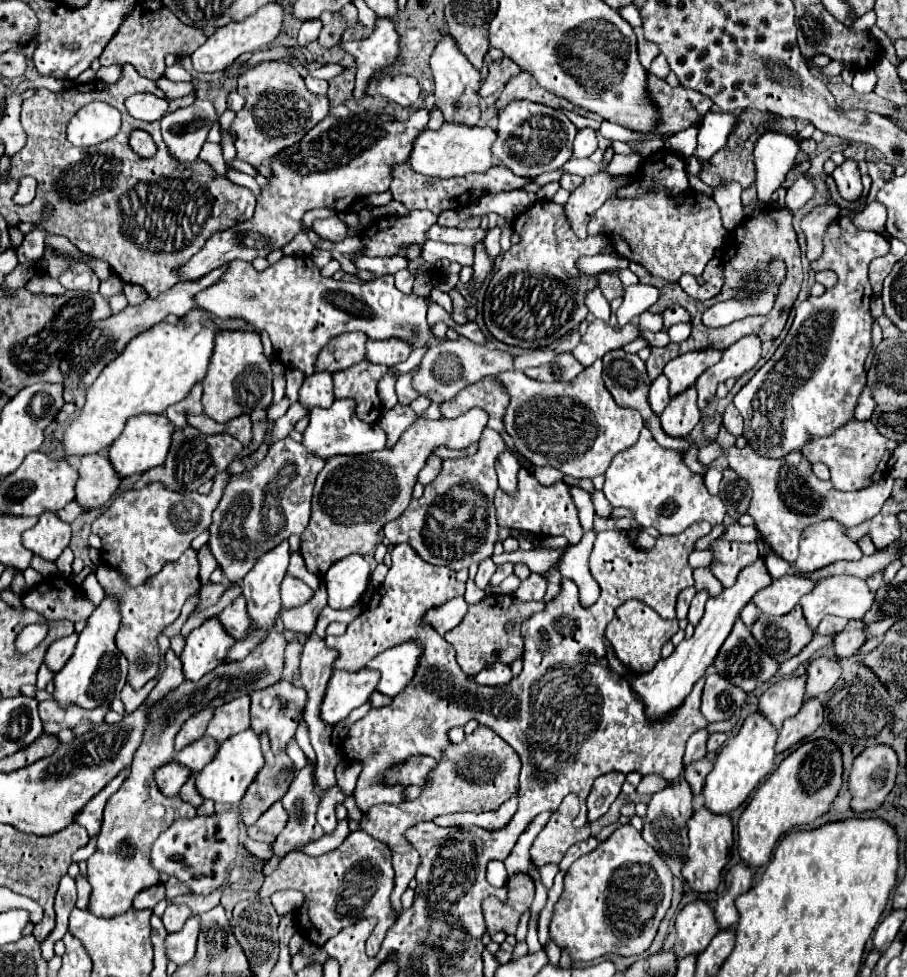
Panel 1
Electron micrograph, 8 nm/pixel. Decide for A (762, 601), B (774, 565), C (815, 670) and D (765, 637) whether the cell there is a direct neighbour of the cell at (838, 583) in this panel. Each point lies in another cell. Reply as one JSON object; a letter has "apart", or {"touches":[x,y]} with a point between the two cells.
{"A":{"touches":[807,593]},"B":"apart","C":"apart","D":{"touches":[805,617]}}

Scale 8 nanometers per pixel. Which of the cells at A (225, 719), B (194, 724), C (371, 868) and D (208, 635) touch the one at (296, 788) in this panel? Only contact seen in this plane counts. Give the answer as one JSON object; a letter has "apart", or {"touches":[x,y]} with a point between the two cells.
{"A":"apart","B":"apart","C":{"touches":[292,851]},"D":"apart"}

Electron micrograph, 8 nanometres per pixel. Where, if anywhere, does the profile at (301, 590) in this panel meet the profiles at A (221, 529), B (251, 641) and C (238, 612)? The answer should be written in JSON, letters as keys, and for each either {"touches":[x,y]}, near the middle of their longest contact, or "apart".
{"A":"apart","B":{"touches":[279,590]},"C":"apart"}

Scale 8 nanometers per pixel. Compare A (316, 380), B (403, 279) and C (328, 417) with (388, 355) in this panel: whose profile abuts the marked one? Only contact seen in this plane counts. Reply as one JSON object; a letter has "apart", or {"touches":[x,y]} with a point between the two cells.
{"A":"apart","B":"apart","C":"apart"}

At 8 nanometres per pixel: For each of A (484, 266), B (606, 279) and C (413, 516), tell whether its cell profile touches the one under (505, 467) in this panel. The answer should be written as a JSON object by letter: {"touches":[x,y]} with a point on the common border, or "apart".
{"A":"apart","B":"apart","C":{"touches":[495,467]}}

